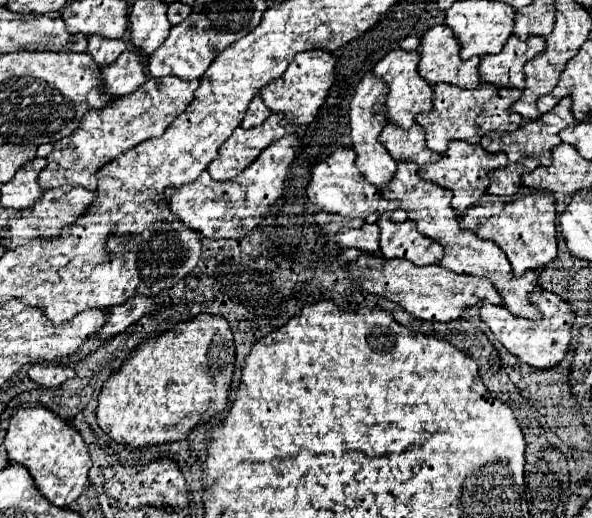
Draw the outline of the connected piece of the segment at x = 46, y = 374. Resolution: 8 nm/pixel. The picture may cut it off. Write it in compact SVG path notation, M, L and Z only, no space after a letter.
M34 364L28 370L28 376L32 382L46 386L46 388L54 388L60 386L62 382L66 382L68 378L74 376L72 368L62 368L62 366L44 366L44 364Z

